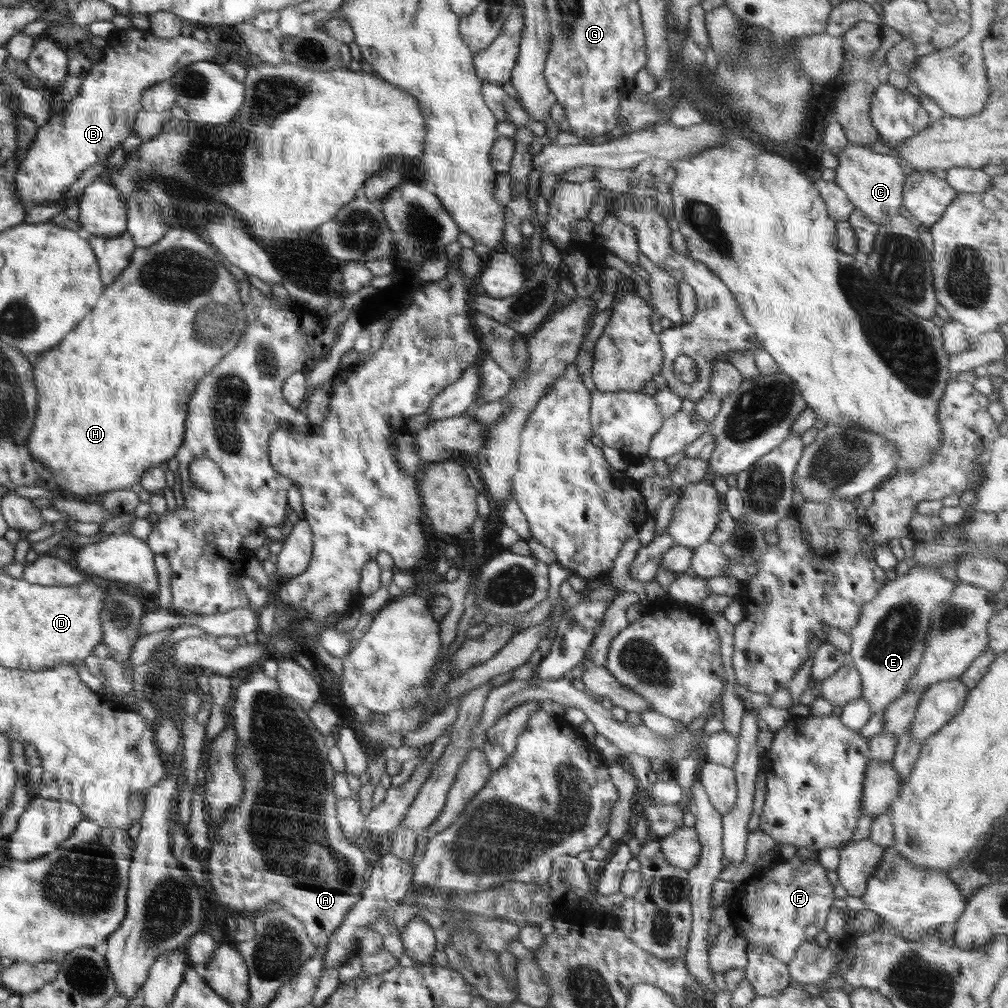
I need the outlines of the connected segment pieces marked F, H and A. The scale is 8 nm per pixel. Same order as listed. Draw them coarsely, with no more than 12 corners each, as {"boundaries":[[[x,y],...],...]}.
{"boundaries":[[[795,853],[736,888],[747,952],[788,964],[824,930],[834,884]],[[194,232],[33,359],[32,459],[86,500],[182,446],[246,328]],[[256,665],[244,794],[205,866],[234,910],[326,946],[372,863],[343,835],[326,737]]]}

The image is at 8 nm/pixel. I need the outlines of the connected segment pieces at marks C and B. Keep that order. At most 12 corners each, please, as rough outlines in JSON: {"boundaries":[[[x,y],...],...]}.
{"boundaries":[[[849,144],[836,184],[877,225],[899,212],[906,173]],[[114,29],[80,93],[17,168],[26,207],[61,200],[130,134],[142,94],[221,60],[191,36]]]}

